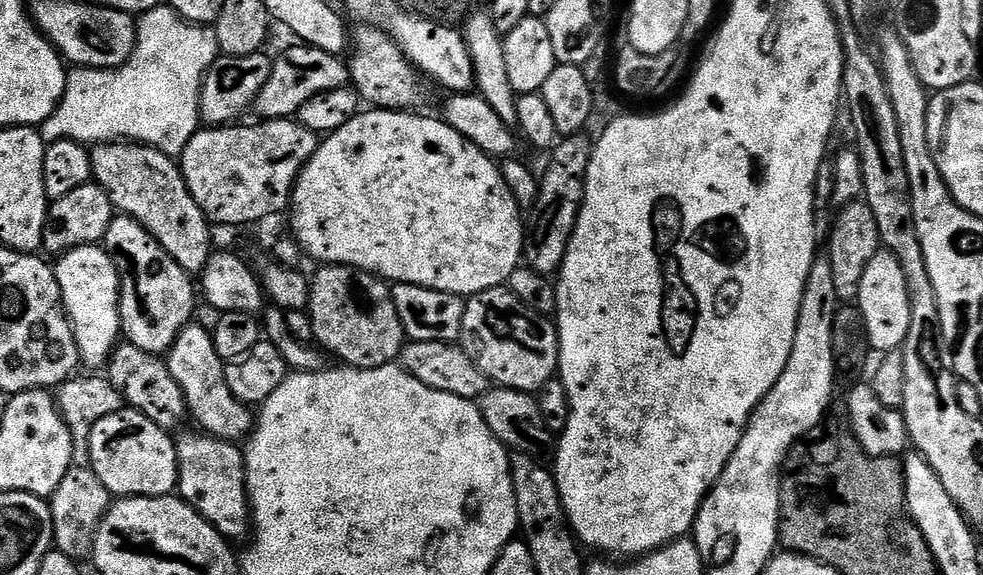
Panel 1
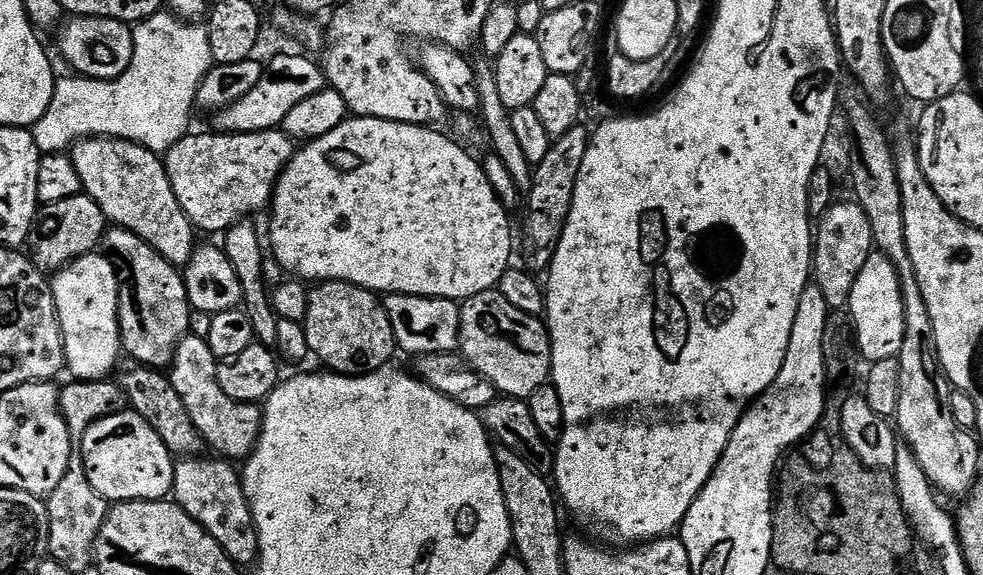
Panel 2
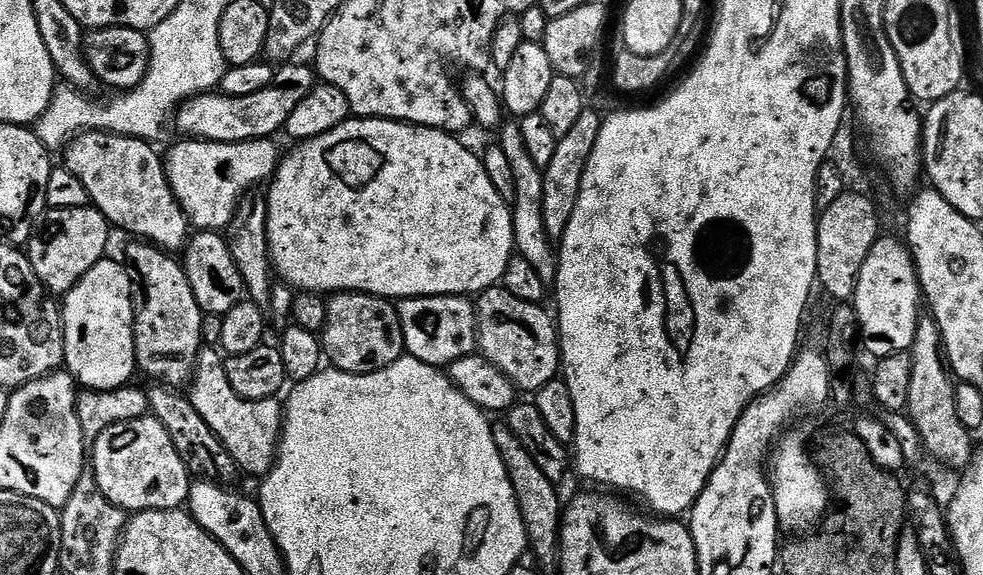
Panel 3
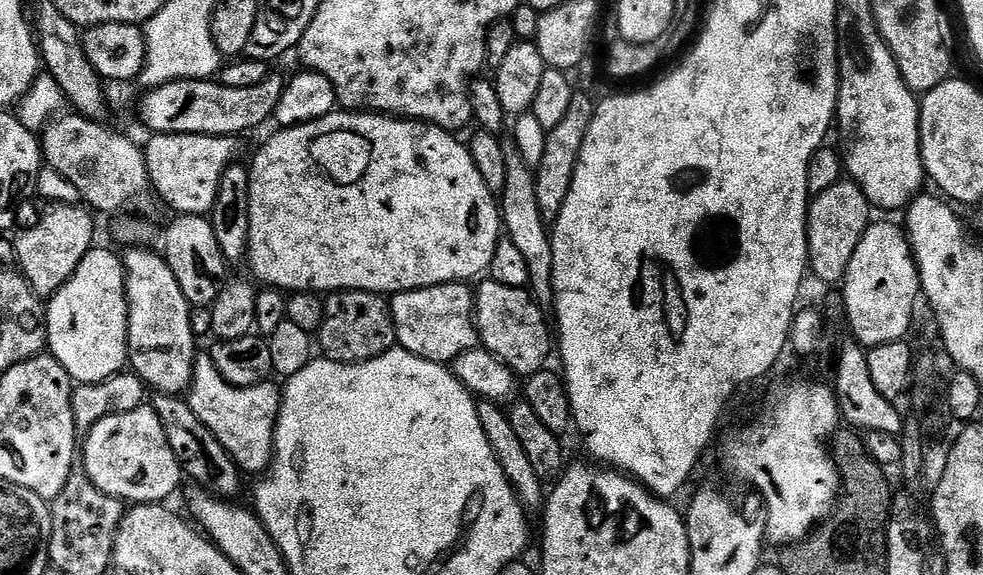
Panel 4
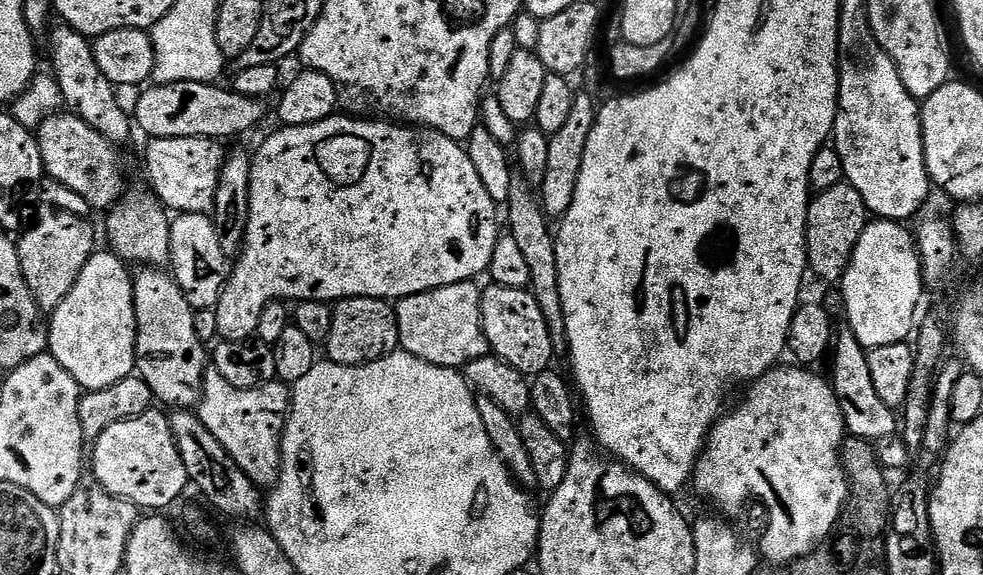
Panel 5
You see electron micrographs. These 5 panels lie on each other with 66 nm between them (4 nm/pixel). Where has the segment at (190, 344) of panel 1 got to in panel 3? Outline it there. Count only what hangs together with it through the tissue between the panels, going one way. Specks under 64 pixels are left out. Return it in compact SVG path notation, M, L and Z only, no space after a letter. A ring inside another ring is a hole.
M201 347L196 354L196 364L190 377L192 405L194 410L198 410L198 414L202 414L206 426L210 426L212 433L230 453L237 469L241 473L249 472L252 476L263 478L272 469L278 451L278 441L282 431L281 401L276 398L244 400L240 397L234 386L230 386L221 353L213 348Z

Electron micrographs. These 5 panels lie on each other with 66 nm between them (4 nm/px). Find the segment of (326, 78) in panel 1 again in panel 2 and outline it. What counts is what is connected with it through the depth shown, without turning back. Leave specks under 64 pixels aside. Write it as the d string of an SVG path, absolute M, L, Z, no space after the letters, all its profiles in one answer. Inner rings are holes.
M280 56L265 71L264 77L238 102L228 104L219 109L212 120L211 127L220 134L233 132L271 132L279 129L284 123L286 114L302 102L302 98L310 98L310 94L321 92L326 86L326 75L323 67L316 64L308 56Z

